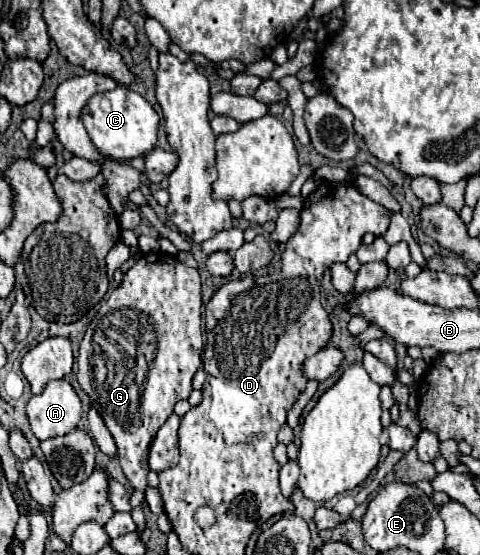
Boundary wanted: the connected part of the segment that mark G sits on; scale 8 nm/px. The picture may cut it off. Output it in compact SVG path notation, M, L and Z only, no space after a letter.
M165 252L159 254L143 254L139 262L125 272L123 282L113 290L105 304L101 304L97 316L93 318L81 348L79 348L79 384L91 398L91 404L103 416L109 432L117 444L119 464L133 484L131 496L131 516L139 526L139 532L145 526L145 516L141 512L141 504L147 488L149 474L149 448L163 426L163 422L173 414L175 402L189 398L191 380L195 372L201 368L201 352L203 352L203 336L201 336L201 280L195 268L185 266L175 256Z

